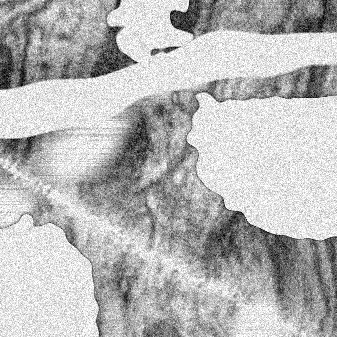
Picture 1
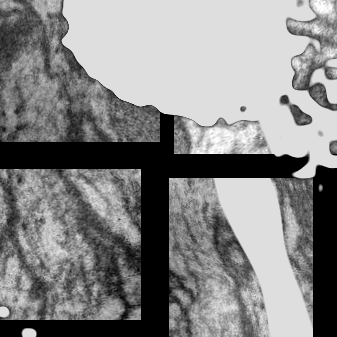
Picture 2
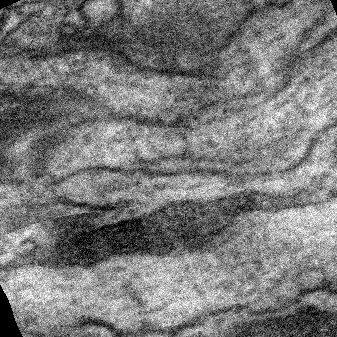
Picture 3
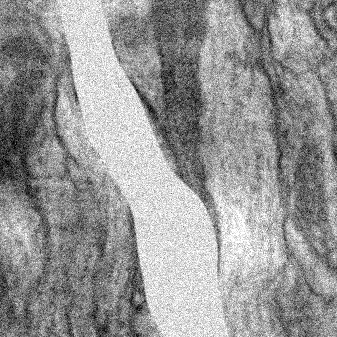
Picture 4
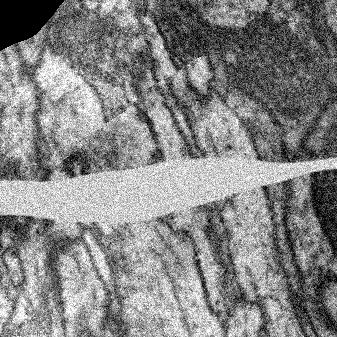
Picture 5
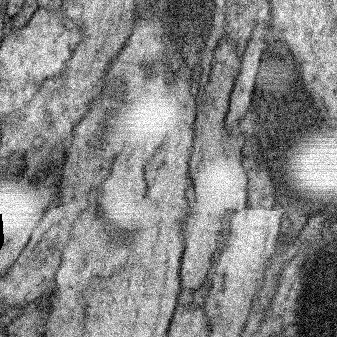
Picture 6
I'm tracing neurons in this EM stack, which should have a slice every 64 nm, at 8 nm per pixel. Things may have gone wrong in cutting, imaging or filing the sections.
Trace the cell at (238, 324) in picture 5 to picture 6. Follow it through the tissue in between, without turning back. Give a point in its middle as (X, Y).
(188, 336)

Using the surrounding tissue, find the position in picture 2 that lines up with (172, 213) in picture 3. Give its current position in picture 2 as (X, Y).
(121, 126)

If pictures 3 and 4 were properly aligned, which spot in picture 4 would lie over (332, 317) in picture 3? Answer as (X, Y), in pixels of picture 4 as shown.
(312, 244)

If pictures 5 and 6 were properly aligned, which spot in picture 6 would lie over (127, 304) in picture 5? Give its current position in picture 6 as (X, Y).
(104, 237)

